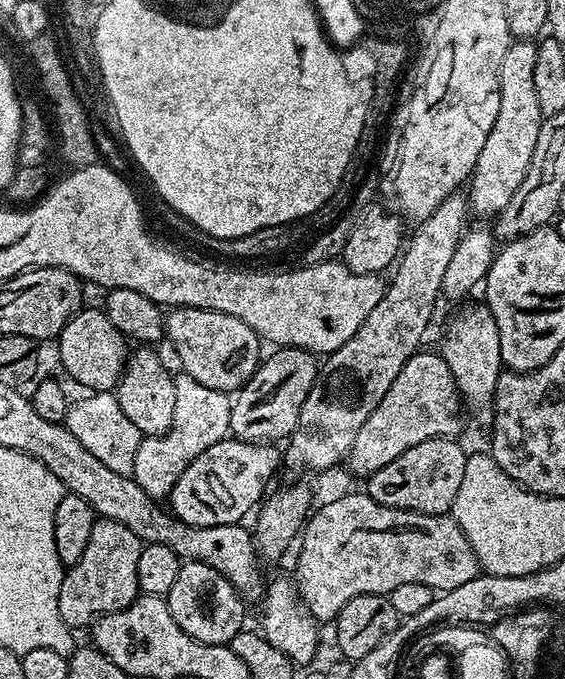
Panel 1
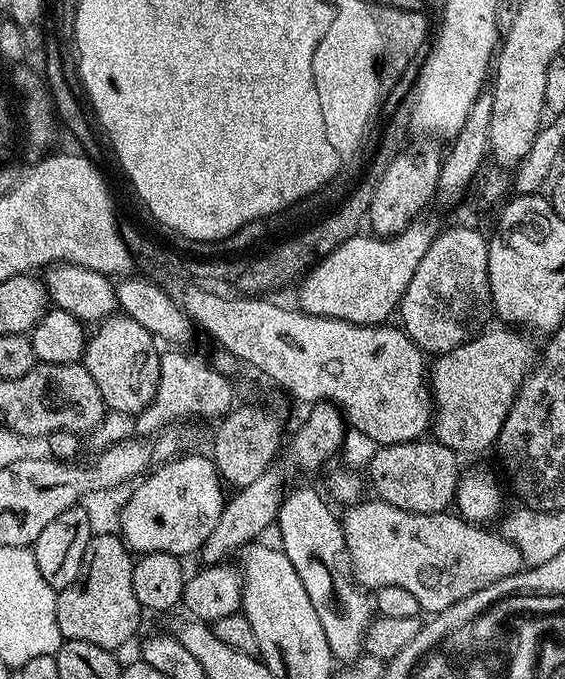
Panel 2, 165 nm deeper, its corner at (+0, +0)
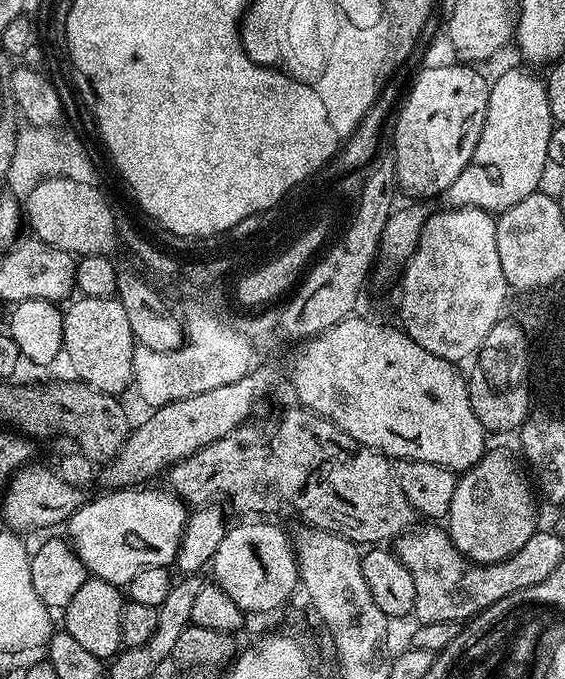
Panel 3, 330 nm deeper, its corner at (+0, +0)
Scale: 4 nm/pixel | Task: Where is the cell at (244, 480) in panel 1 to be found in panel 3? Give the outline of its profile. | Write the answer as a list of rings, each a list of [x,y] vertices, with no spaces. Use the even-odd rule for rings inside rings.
[[[156,486],[105,491],[105,496],[81,504],[66,521],[67,539],[95,579],[126,586],[146,566],[175,565],[190,512],[179,496],[152,487]]]

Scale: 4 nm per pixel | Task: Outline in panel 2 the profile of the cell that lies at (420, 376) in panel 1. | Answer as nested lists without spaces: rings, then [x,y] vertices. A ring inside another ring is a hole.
[[[499,327],[490,329],[485,336],[468,339],[444,355],[437,355],[430,364],[434,405],[431,431],[439,444],[457,454],[484,452],[487,448],[489,451],[495,445],[520,384],[532,371],[538,356],[523,331]]]

